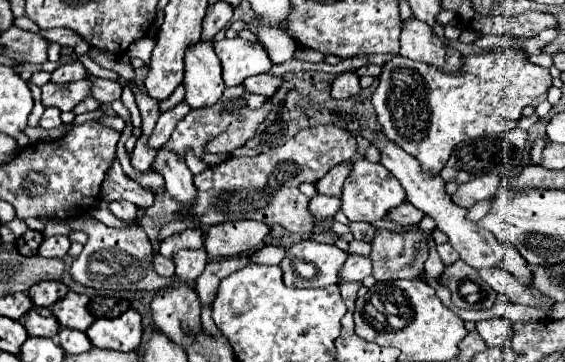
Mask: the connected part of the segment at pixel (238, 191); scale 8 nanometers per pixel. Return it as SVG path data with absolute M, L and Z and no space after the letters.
M314 126L300 130L294 138L284 142L280 148L270 148L264 154L258 154L254 158L228 158L222 164L206 168L202 174L194 176L194 184L198 186L198 198L194 198L194 214L202 218L202 226L222 224L228 220L258 220L268 226L280 224L286 232L304 234L314 228L314 218L308 210L308 196L302 196L298 186L302 182L318 182L328 170L338 166L344 160L350 160L356 154L356 138L338 128L338 126Z

